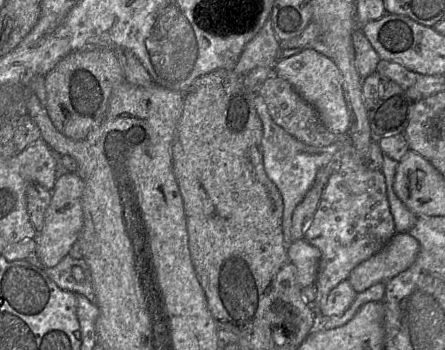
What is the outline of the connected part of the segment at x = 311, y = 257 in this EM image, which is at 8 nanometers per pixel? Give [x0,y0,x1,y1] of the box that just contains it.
[287,239,321,288]

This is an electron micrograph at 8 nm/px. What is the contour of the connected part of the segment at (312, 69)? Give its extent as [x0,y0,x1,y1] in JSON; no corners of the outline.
[274,48,350,135]

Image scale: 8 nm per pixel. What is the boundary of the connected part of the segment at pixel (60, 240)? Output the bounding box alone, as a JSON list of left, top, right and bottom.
[35,172,85,268]

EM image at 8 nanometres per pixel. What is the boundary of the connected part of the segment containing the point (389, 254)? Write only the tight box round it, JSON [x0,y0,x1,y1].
[347,232,419,293]

